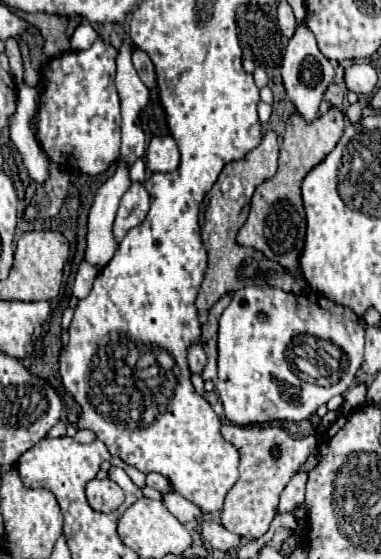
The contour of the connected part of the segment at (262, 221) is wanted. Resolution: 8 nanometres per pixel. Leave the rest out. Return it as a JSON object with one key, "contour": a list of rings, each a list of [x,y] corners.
{"contour":[[[329,109],[329,113],[317,117],[313,123],[305,123],[301,115],[291,115],[287,119],[287,131],[281,143],[279,169],[273,179],[261,183],[251,199],[251,213],[237,235],[241,247],[253,247],[261,251],[267,259],[273,259],[285,267],[295,279],[303,279],[299,257],[305,247],[305,211],[301,203],[301,183],[305,175],[321,163],[337,145],[343,133],[343,113],[339,109]]]}

